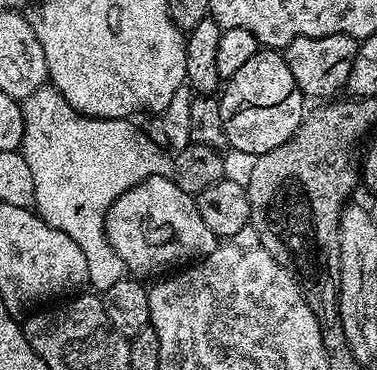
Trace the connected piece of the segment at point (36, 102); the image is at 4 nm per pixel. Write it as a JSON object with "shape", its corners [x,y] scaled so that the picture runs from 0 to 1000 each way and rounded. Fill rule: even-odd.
{"shape":[[[135,227],[106,232],[82,259],[61,268],[53,300],[64,327],[64,365],[53,381],[50,408],[64,419],[90,484],[90,541],[95,543],[90,565],[95,576],[106,581],[111,597],[133,605],[133,616],[154,616],[164,627],[175,627],[175,638],[186,638],[186,649],[196,649],[196,659],[207,659],[207,670],[218,670],[218,692],[228,692],[231,770],[255,789],[294,778],[300,768],[313,768],[313,757],[324,757],[334,746],[334,732],[329,705],[308,689],[302,670],[286,657],[286,641],[276,624],[276,597],[286,581],[286,568],[302,551],[302,541],[321,535],[337,514],[355,508],[371,492],[382,492],[393,481],[454,473],[456,427],[440,414],[438,397],[408,389],[406,378],[393,376],[358,327],[337,319],[231,319],[225,308],[210,308]]]}

